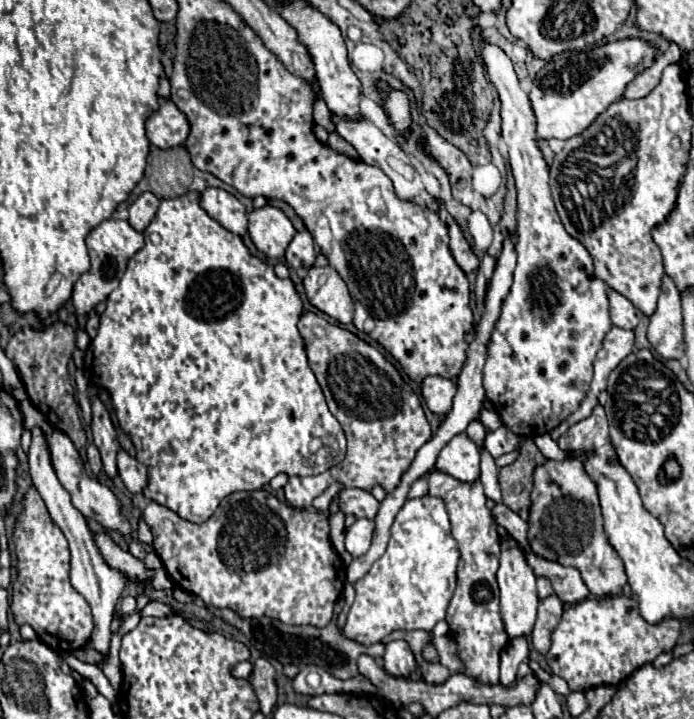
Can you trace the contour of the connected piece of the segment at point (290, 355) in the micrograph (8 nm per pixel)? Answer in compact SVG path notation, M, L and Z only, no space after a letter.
M187 192L177 198L161 200L155 218L151 220L151 224L145 228L143 234L145 234L145 246L129 260L127 272L121 278L119 288L109 294L107 308L101 314L97 336L91 340L85 352L85 366L83 366L91 382L97 380L99 386L105 386L109 390L119 426L123 428L123 432L131 436L137 450L137 460L143 462L149 470L149 486L143 490L143 494L171 508L183 520L199 524L205 522L217 510L221 500L233 492L259 490L281 472L287 476L315 476L339 464L345 458L345 434L337 418L329 412L321 386L317 384L315 374L307 364L305 344L297 330L297 322L303 312L303 302L291 278L285 280L277 278L273 266L255 258L243 244L241 236L229 232L217 220L213 220L199 206L199 192Z

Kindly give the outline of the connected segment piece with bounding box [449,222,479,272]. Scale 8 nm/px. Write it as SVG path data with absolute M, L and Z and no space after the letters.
M453 222L449 226L449 238L451 238L451 252L453 258L457 260L457 264L463 268L463 272L471 272L479 266L479 258L475 256L471 244L467 242L467 238L463 236L463 230L457 222Z

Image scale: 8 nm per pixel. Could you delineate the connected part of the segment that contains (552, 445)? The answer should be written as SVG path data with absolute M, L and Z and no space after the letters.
M541 434L541 436L535 436L533 442L537 444L537 448L545 454L545 458L551 458L551 460L565 460L567 454L561 452L561 448L557 446L557 442L551 440L549 434Z

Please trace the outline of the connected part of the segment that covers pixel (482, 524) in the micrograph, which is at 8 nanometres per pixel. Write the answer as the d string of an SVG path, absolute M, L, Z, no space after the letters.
M433 472L427 476L429 494L445 500L445 508L451 520L453 538L459 542L461 558L457 566L457 588L447 608L447 624L451 636L457 642L459 656L465 662L467 676L497 684L499 682L499 654L509 642L505 632L501 612L499 612L499 588L495 572L499 568L499 534L493 512L487 508L487 498L483 494L481 482L459 482L449 474Z

